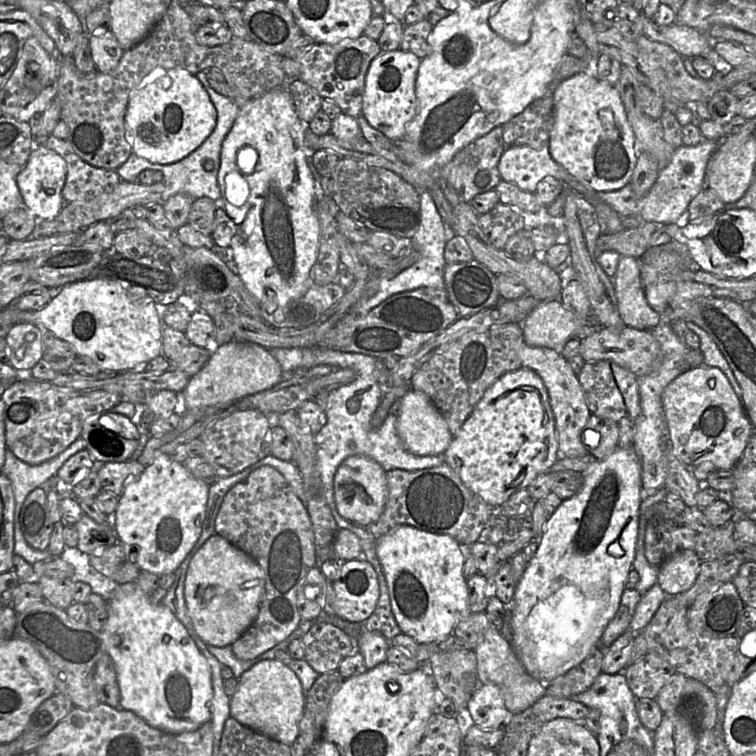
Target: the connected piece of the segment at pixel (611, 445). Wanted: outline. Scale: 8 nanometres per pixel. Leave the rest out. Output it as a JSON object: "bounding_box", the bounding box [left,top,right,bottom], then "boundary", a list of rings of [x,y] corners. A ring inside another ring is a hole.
{"bounding_box":[581,414,619,459],"boundary":[[[591,414],[584,430],[593,430],[600,434],[599,443],[591,447],[587,445],[587,438],[583,435],[583,431],[581,433],[584,446],[596,459],[604,459],[618,448],[619,428],[614,421]]]}

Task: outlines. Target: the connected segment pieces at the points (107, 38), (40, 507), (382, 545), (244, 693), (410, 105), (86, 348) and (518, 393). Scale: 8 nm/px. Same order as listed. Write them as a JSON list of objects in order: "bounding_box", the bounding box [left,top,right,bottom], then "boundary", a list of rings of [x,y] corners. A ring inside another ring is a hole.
[{"bounding_box":[89,29,125,73],"boundary":[[[110,29],[89,34],[89,46],[96,69],[101,73],[113,71],[125,51]]]},{"bounding_box":[19,487,54,550],"boundary":[[[41,487],[31,491],[24,500],[19,523],[25,541],[33,548],[47,550],[54,523],[47,508],[47,493]]]},{"bounding_box":[376,525,472,643],"boundary":[[[401,525],[377,538],[376,554],[383,569],[392,613],[401,632],[418,643],[438,643],[453,633],[456,624],[472,613],[463,575],[466,549],[449,535]]]},{"bounding_box":[230,658,305,746],"boundary":[[[274,658],[262,660],[238,679],[237,689],[230,698],[230,716],[242,725],[291,746],[299,735],[305,695],[298,677],[287,665]]]},{"bounding_box":[361,48,420,140],"boundary":[[[399,48],[382,52],[367,71],[361,116],[390,140],[404,138],[406,126],[417,113],[416,76],[420,62],[415,54]]]},{"bounding_box":[35,278,162,374],"boundary":[[[97,278],[67,284],[60,290],[55,291],[54,297],[51,299],[51,301],[42,309],[35,311],[35,317],[45,326],[47,330],[53,332],[58,338],[71,344],[78,355],[90,357],[105,373],[117,374],[125,371],[139,369],[147,362],[162,354],[161,309],[162,308],[158,306],[153,297],[149,295],[149,293],[141,286],[132,284],[126,280]]]},{"bounding_box":[443,367,559,508],"boundary":[[[522,367],[496,380],[454,435],[443,459],[467,488],[495,508],[500,507],[512,494],[527,489],[537,476],[549,472],[559,459],[558,440],[548,392],[540,376]]]}]

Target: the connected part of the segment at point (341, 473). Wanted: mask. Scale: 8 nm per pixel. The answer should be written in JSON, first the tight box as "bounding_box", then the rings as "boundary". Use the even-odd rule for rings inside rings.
{"bounding_box":[333,455,387,527],"boundary":[[[361,455],[346,458],[338,467],[333,484],[338,514],[347,521],[367,527],[377,521],[387,500],[386,471],[376,461]]]}

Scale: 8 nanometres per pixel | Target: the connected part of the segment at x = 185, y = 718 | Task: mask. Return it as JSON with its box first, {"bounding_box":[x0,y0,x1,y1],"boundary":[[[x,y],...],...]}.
{"bounding_box":[101,582,211,733],"boundary":[[[136,582],[119,584],[108,600],[108,620],[101,630],[120,688],[120,707],[133,711],[149,725],[170,733],[193,731],[211,721],[211,669],[184,625],[163,604],[153,604]]]}

